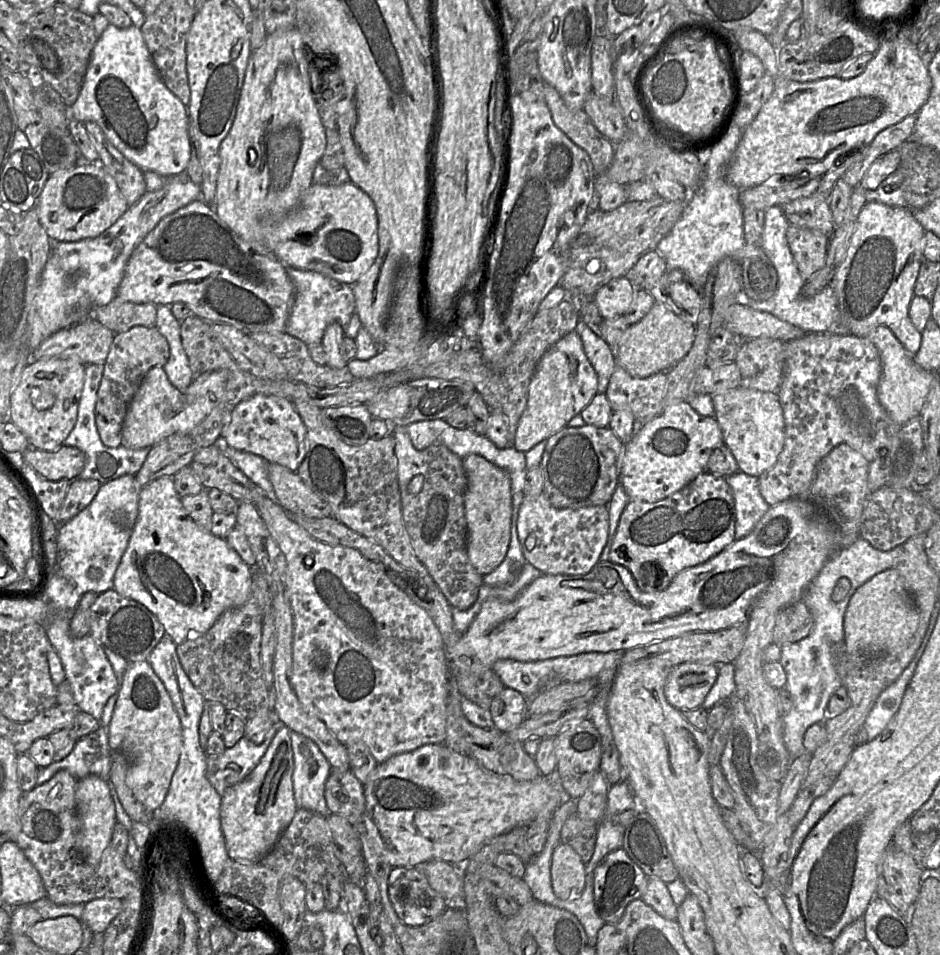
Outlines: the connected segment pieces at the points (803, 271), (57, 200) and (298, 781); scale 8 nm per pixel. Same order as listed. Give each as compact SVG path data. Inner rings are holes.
M789 225L786 238L797 268L805 281L824 267L831 236L817 230Z
M89 162L52 173L34 209L52 242L77 242L98 237L128 207L113 177L98 162Z
M291 733L294 760L293 789L299 808L328 817L325 785L332 767L318 746L309 738Z

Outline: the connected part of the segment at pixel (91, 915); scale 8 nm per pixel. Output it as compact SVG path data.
M99 898L84 905L80 921L94 934L103 933L122 908L122 899Z

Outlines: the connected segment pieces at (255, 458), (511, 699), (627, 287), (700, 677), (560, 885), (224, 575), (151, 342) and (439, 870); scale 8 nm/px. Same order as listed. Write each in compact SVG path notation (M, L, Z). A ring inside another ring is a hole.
M221 438L214 445L265 493L271 493L273 491L268 472L269 463L265 459L256 454L232 448Z
M505 687L493 699L489 711L495 728L501 732L508 732L527 718L527 699L519 692Z
M627 276L609 281L599 288L592 297L604 320L615 319L629 309L635 287Z
M683 663L668 676L664 687L665 697L679 711L701 708L717 676L717 664Z
M560 843L551 860L551 884L560 900L575 899L586 886L586 864L568 845Z
M162 477L144 485L138 498L138 516L113 578L113 588L146 606L164 626L166 636L180 644L206 633L227 610L244 605L251 596L252 568L223 536L198 525L183 507L173 478Z
M137 326L114 335L103 364L104 370L95 405L96 427L105 446L121 446L122 424L131 400L146 373L154 367L163 367L169 355L169 344L156 327Z
M429 861L413 868L419 868L428 879L430 886L444 897L447 908L465 911L464 864Z

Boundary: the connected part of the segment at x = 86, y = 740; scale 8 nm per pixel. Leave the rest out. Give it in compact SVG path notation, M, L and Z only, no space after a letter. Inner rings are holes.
M107 725L78 739L73 751L65 759L39 768L36 786L44 784L62 770L68 771L76 779L93 774L108 780L112 766L110 750L112 753Z

